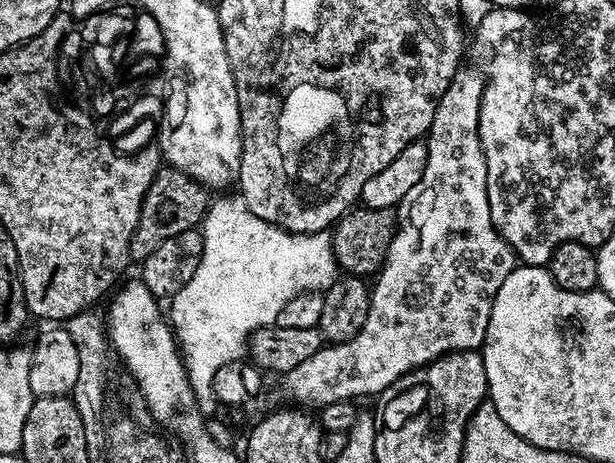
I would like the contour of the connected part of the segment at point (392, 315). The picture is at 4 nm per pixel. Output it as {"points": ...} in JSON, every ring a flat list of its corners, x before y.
{"points":[[462,66,454,74,443,98,437,103,435,118,427,133,429,153,427,154,427,168,423,170,423,178,419,178,419,182,415,182,415,186,411,186,407,198,403,198,395,209,397,233,391,238,391,246,387,250,381,271,376,273,377,285,374,283,371,288,367,322,363,322,363,330,359,330,359,334,355,334,355,338,342,344,323,346,317,353,311,355,311,358,304,359,299,366,284,373,285,392,293,399,290,401,294,405,313,406,309,404,317,404,316,406,324,406,329,403,339,403,341,400,353,402,357,400,356,396,377,398,380,397,383,390,387,390,387,386,394,384,403,374,414,372,415,369,422,368,424,364,429,364,440,356,446,356,449,352,472,352,480,349,481,345,485,343,487,322,491,318,491,306,495,302,495,294,499,294,499,286,503,286,507,274,511,274,511,270,515,267,513,247,497,233,497,227,491,222,491,206,487,202,487,162,483,154,483,146,479,140,479,106,485,82,486,77,482,76,480,71,473,66]]}

